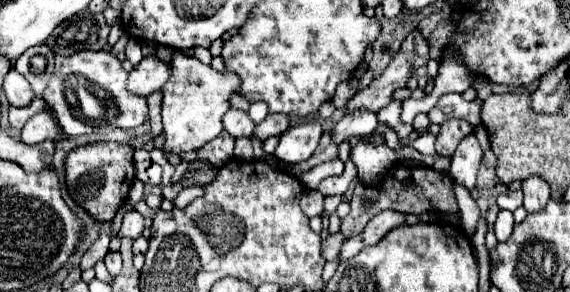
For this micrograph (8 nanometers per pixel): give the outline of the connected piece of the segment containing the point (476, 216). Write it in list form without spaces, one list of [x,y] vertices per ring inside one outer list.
[[[454,185],[454,189],[456,189],[458,205],[460,205],[460,217],[462,217],[464,233],[472,239],[474,233],[476,233],[478,221],[480,221],[480,209],[478,209],[478,205],[474,203],[474,199],[470,197],[470,191],[468,191],[468,189],[464,189],[462,185]]]

